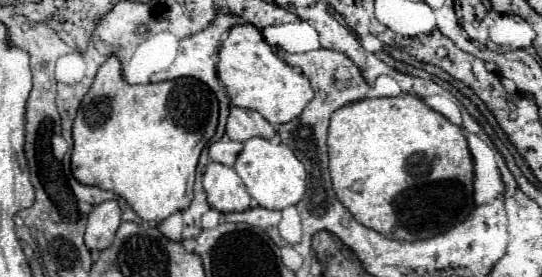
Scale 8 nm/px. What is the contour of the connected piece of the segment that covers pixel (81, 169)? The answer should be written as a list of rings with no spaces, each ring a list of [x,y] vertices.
[[[109,56],[97,70],[89,92],[81,100],[73,124],[73,176],[81,184],[93,184],[125,198],[139,218],[161,222],[173,212],[185,210],[191,204],[199,154],[215,134],[217,116],[217,96],[203,82],[195,78],[177,78],[157,84],[129,84],[123,78],[119,58]]]

